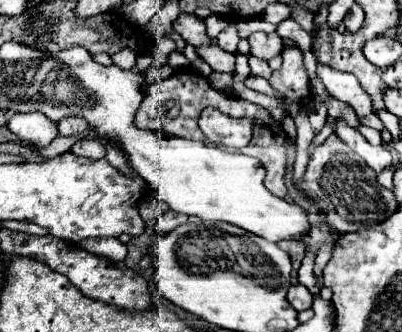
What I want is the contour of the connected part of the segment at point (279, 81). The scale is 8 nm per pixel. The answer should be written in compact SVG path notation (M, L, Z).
M297 45L285 47L283 49L283 65L281 69L273 71L269 83L287 95L287 99L295 101L295 103L305 103L305 99L309 97L309 79L305 73L305 65L303 65L303 53Z

